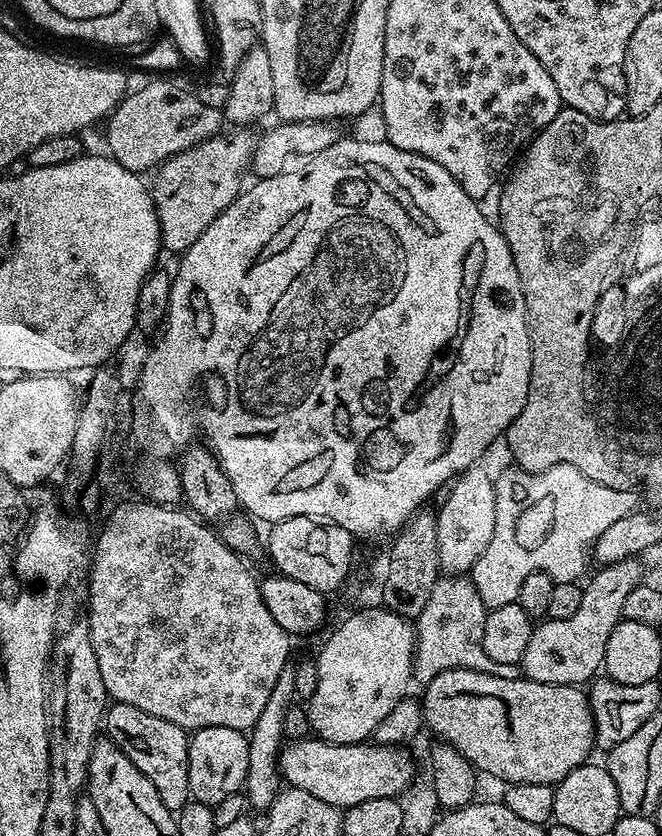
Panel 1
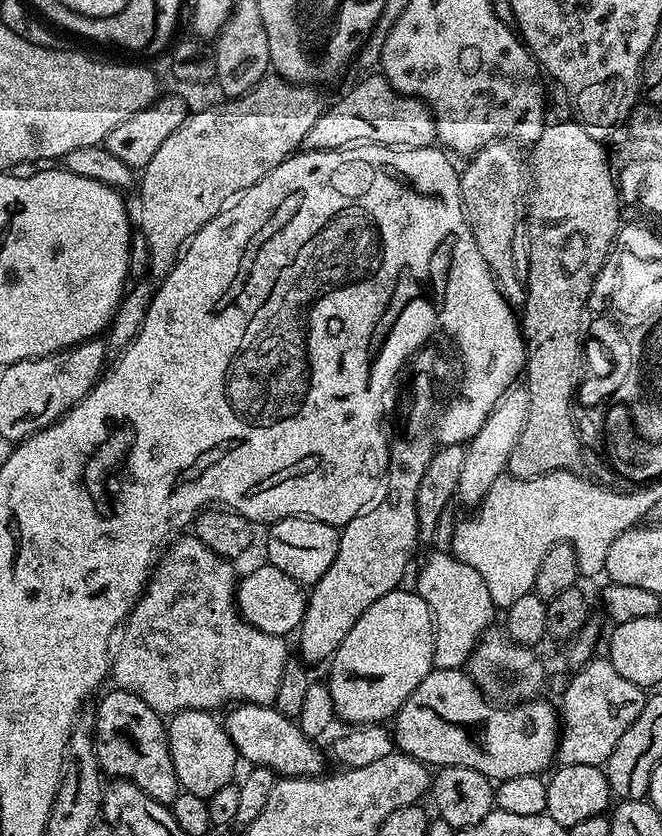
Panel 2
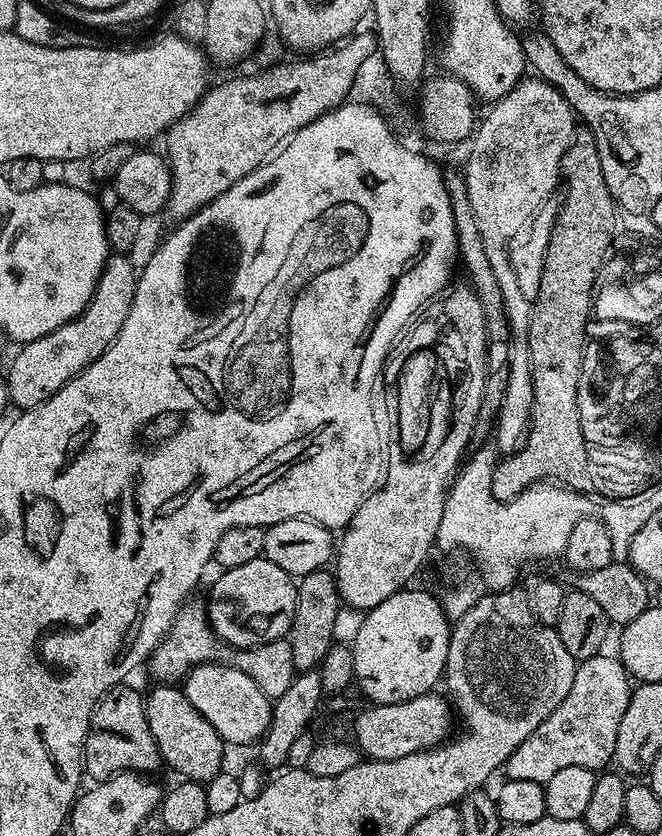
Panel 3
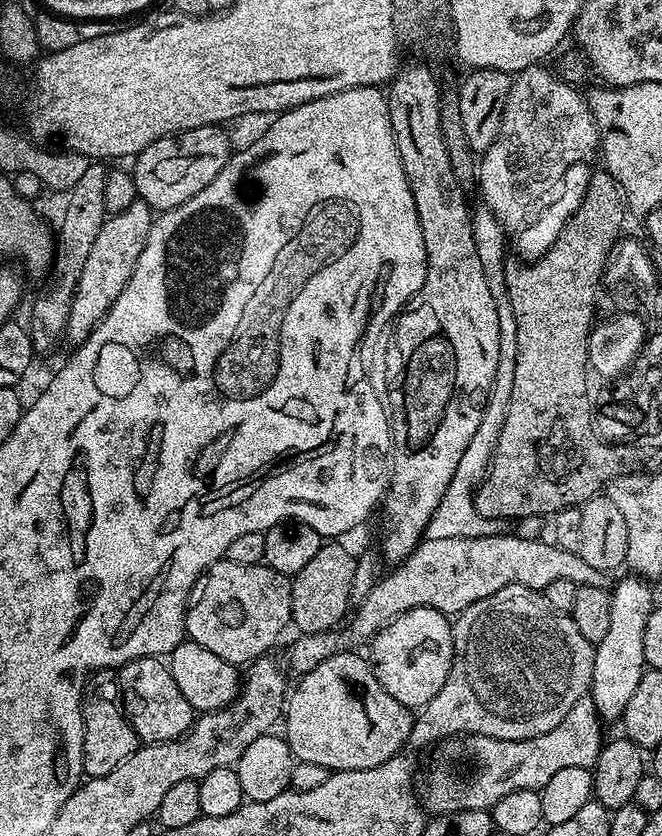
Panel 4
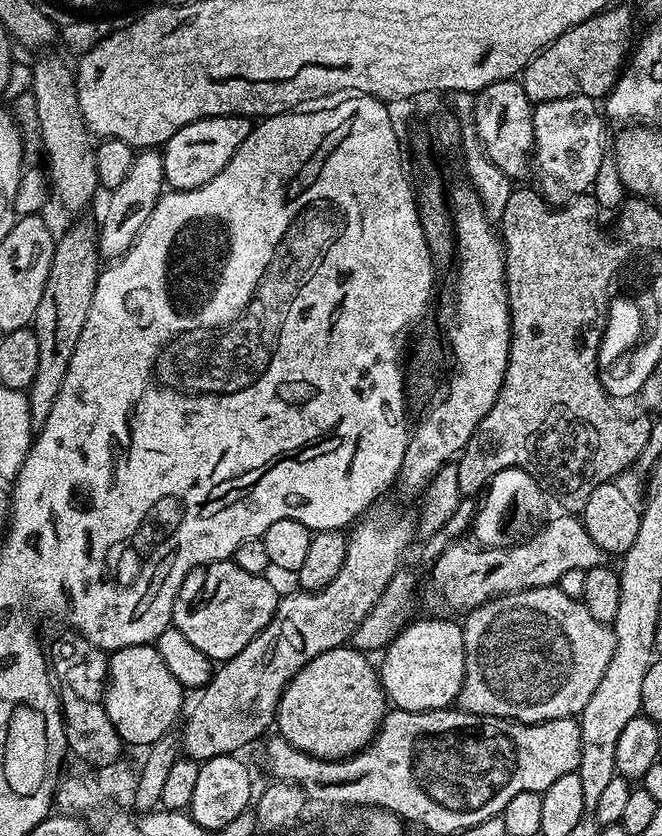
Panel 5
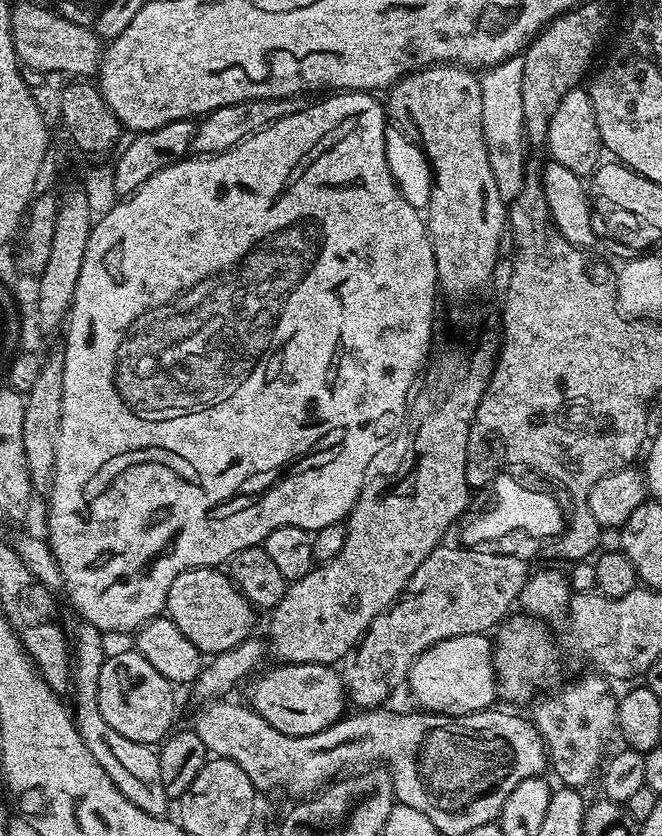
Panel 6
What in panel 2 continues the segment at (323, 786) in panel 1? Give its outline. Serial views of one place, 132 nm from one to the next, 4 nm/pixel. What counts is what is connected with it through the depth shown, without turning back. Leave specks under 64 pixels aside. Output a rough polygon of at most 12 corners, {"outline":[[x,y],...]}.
{"outline":[[238,704],[237,753],[285,776],[325,771],[317,741],[274,706]]}

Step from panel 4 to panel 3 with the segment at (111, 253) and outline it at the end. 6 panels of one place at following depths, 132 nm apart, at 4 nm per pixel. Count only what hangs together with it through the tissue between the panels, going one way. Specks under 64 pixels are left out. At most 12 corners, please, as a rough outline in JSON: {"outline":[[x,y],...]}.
{"outline":[[109,255],[82,315],[15,349],[8,399],[33,408],[102,358],[138,268]]}

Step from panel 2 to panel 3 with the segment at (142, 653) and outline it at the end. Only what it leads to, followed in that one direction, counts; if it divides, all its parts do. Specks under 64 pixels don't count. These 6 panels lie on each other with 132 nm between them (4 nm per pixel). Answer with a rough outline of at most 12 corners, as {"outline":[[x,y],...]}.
{"outline":[[203,603],[180,605],[147,659],[153,681],[180,682],[197,664],[250,674],[271,701],[297,675],[287,639],[225,644]]}

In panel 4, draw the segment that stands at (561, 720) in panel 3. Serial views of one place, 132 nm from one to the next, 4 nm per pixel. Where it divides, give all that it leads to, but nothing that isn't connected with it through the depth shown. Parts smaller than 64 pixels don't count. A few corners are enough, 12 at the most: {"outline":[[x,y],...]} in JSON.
{"outline":[[591,695],[525,740],[461,734],[431,749],[429,813],[490,810],[606,743]]}

